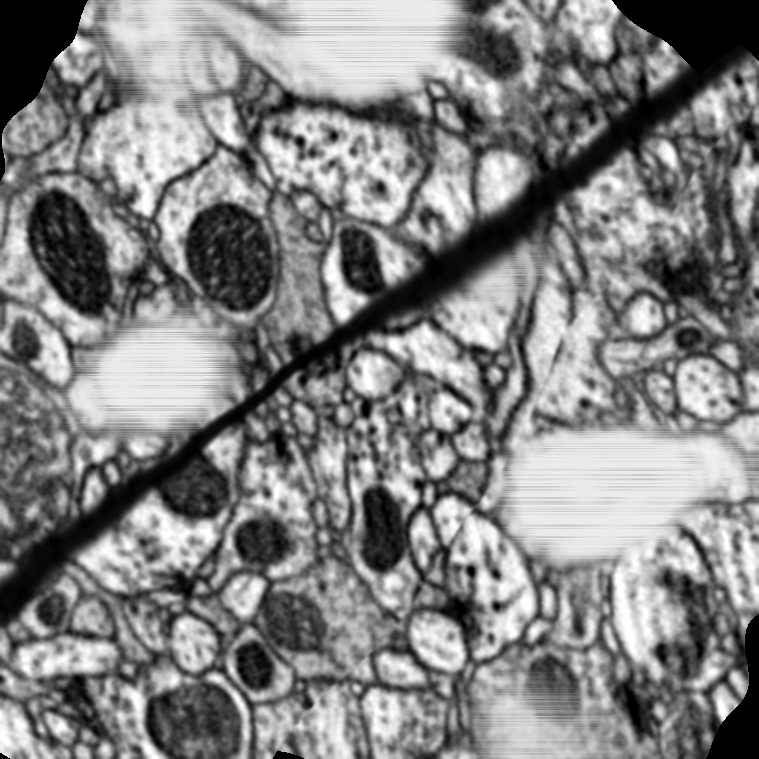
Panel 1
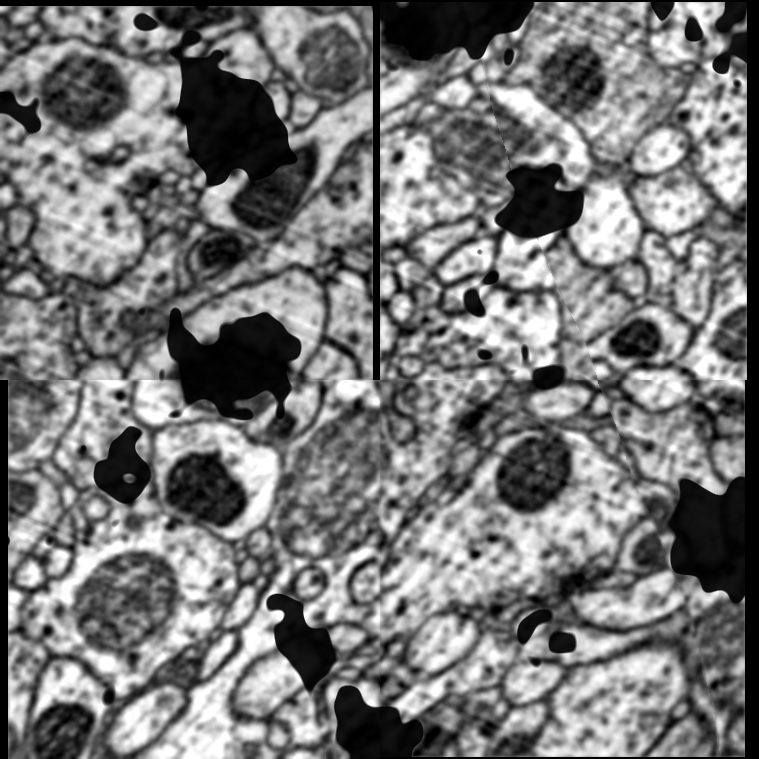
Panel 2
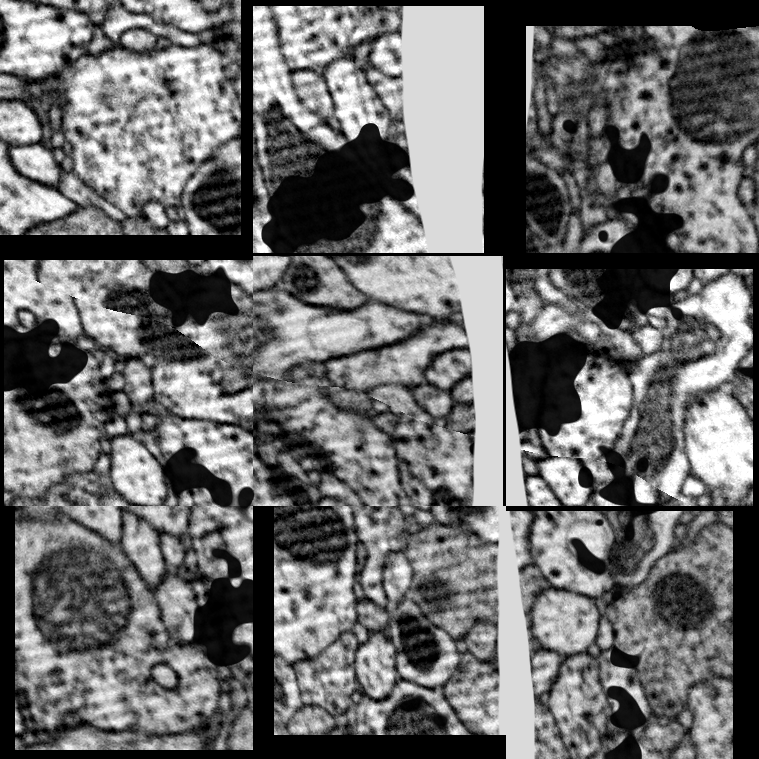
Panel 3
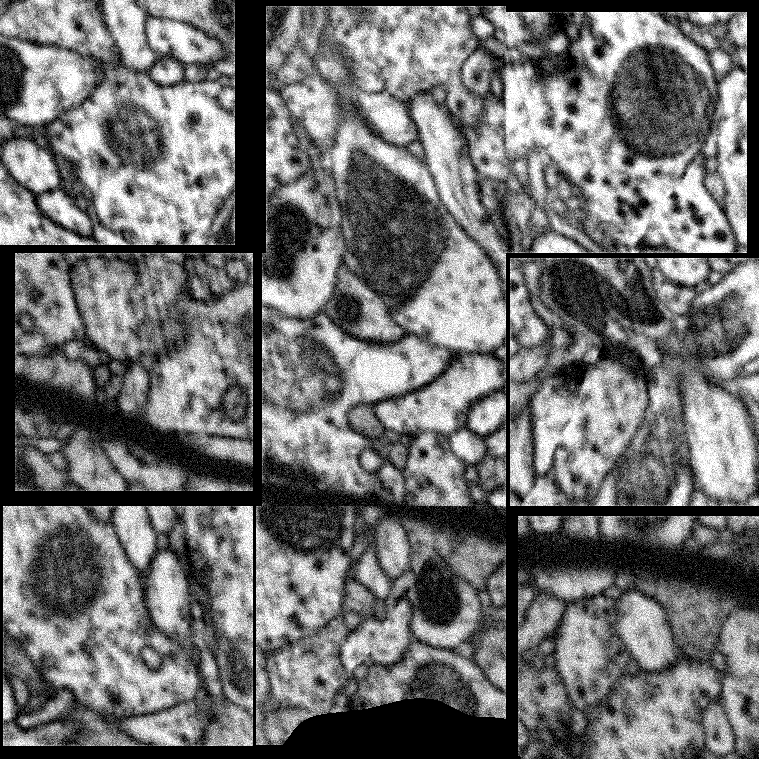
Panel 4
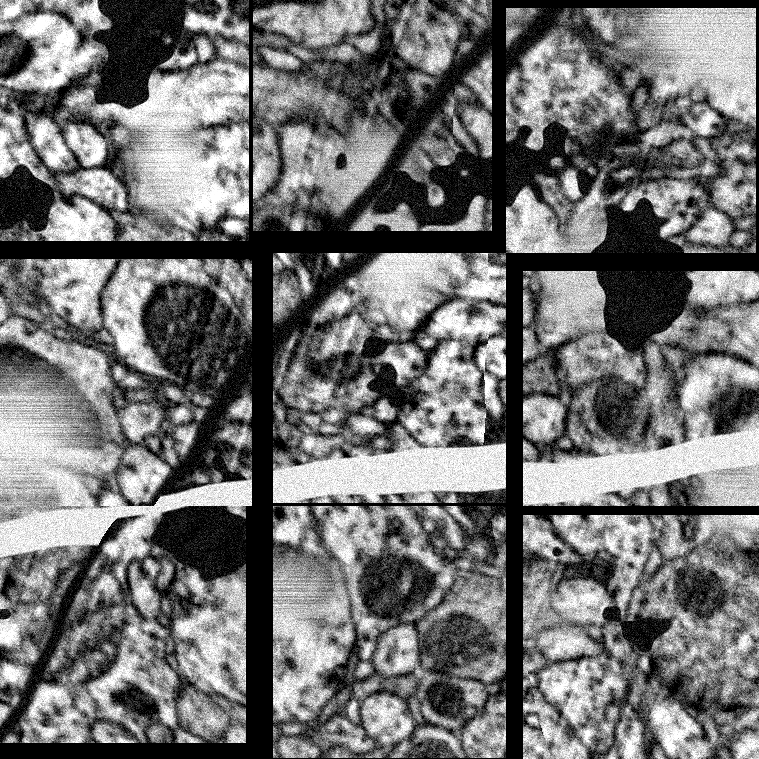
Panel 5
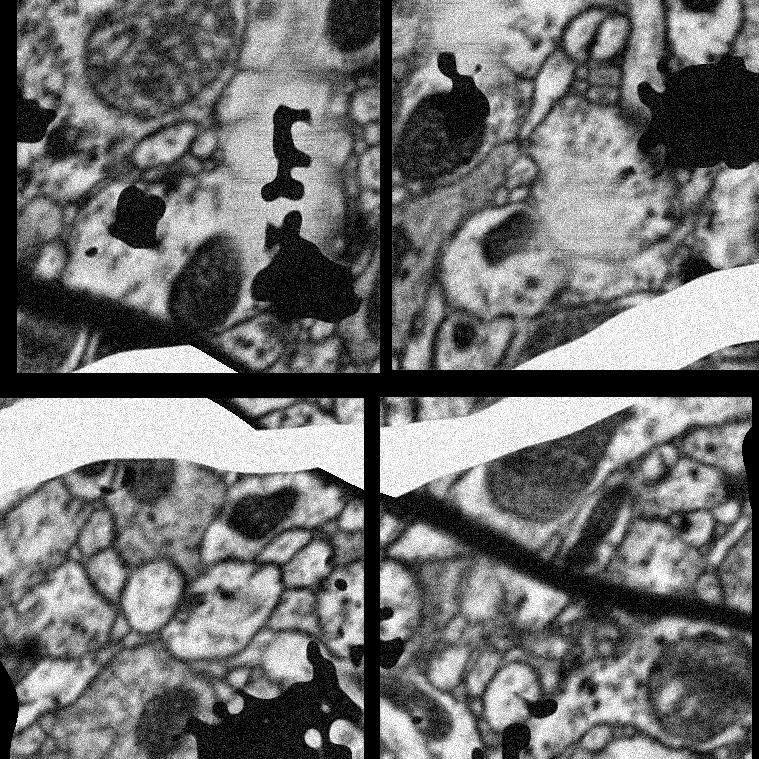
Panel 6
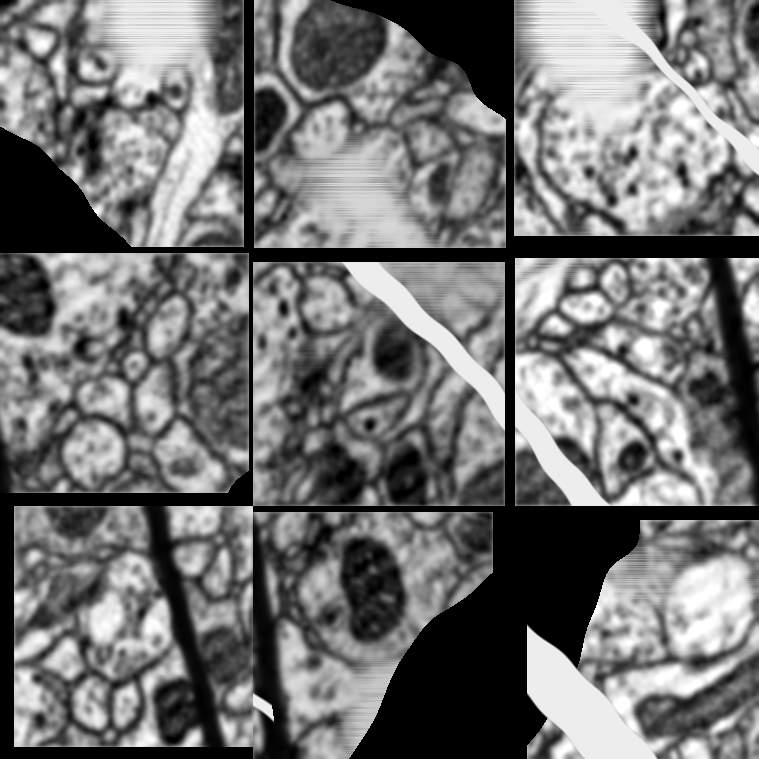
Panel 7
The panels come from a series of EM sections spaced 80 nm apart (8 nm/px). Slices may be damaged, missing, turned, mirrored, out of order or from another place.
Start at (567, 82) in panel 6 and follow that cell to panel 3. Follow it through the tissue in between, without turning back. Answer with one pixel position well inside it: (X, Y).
(71, 185)

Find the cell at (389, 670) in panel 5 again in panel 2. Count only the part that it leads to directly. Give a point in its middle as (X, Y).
(556, 402)

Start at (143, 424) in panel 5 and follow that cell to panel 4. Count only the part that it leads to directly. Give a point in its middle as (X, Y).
(134, 397)

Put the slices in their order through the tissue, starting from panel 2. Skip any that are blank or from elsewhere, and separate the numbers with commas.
2, 4, 3, 7, 6, 1, 5

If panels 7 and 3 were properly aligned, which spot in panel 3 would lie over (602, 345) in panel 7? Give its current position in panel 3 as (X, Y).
(408, 346)

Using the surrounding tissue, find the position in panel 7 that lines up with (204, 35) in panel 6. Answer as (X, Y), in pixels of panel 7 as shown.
(231, 418)

